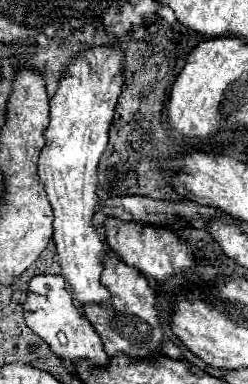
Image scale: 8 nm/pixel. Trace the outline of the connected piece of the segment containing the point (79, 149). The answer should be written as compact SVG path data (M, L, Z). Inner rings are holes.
M96 47L74 59L68 75L62 77L56 95L50 99L50 125L46 127L46 145L38 159L38 175L54 209L54 241L62 277L70 285L80 313L86 303L110 301L110 291L100 283L106 243L92 217L102 203L98 197L98 163L108 145L108 129L122 81L120 49Z

